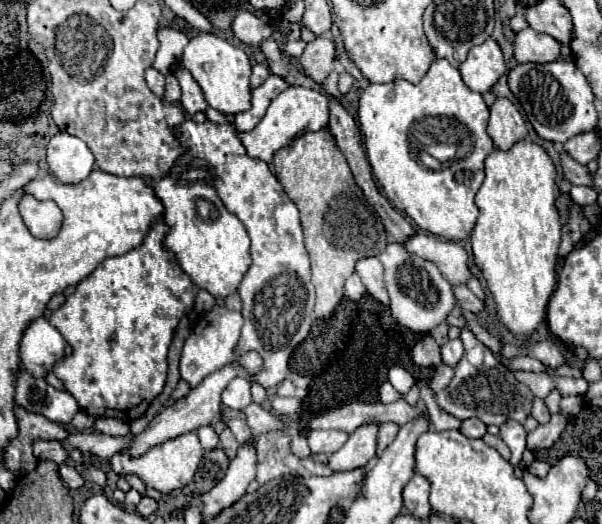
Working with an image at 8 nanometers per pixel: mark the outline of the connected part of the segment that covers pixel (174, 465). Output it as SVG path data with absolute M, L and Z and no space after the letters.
M190 431L190 433L184 433L180 437L164 441L162 445L158 445L154 451L150 449L140 459L128 459L124 455L118 457L118 453L116 453L110 459L110 465L118 475L134 473L146 483L146 487L152 487L152 489L156 489L160 493L170 493L174 489L182 489L184 485L188 485L192 481L192 477L194 477L194 473L196 473L196 469L200 465L202 455L204 455L204 449L202 449L202 445L198 441L198 435L194 431Z

